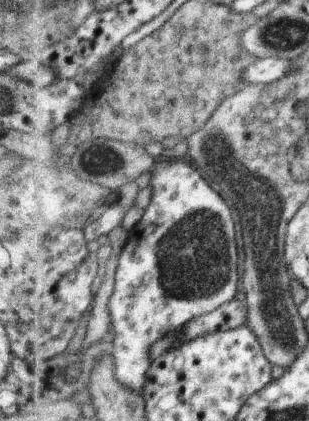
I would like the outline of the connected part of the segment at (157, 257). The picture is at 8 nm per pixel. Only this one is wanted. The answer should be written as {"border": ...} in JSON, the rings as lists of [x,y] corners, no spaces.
{"border":[[[159,158],[159,163],[153,171],[154,176],[151,181],[152,201],[147,207],[143,218],[129,230],[127,243],[119,259],[114,293],[110,298],[110,313],[112,314],[112,324],[116,338],[110,351],[116,358],[116,373],[123,384],[141,394],[144,394],[144,390],[147,389],[149,374],[151,374],[152,366],[155,365],[155,361],[151,361],[151,358],[149,358],[151,346],[155,342],[159,342],[161,338],[165,338],[167,334],[183,328],[194,318],[212,313],[214,310],[220,309],[225,303],[235,300],[235,296],[239,292],[239,262],[241,262],[241,258],[239,258],[239,244],[237,244],[237,222],[233,218],[233,210],[227,204],[227,200],[209,184],[209,180],[204,177],[204,173],[199,168],[193,168],[191,163],[182,158]]]}

